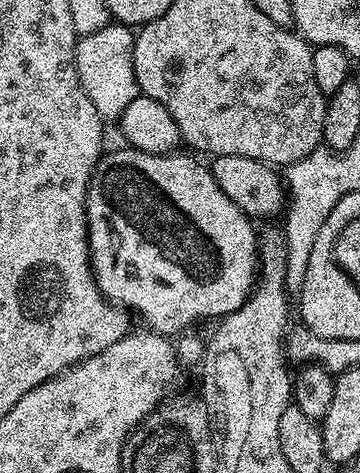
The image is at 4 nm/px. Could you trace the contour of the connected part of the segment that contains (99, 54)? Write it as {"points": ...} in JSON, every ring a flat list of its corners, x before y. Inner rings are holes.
{"points":[[108,24,100,28,97,32,92,34,84,34,76,41,75,44,75,63,77,64,77,76,79,77,79,83,81,88,89,96,89,100,93,100,93,108,97,108,99,115,105,120,117,120,121,116,121,112,131,103,134,98,139,97,139,85,135,79,135,73,133,72,133,48,135,47,136,31,130,26,122,24]]}

